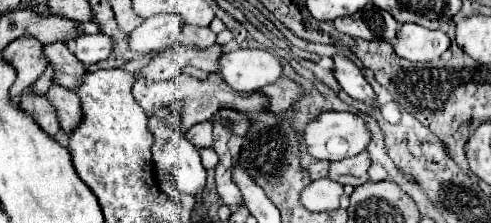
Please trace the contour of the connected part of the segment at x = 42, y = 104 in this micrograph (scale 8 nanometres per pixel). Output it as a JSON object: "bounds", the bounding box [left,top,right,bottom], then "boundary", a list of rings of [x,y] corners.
{"bounds":[20,90,60,136],"boundary":[[[24,90],[20,94],[20,106],[34,114],[36,116],[36,122],[50,134],[50,136],[56,136],[56,132],[60,130],[60,122],[58,122],[58,116],[56,116],[56,110],[54,106],[50,104],[50,100],[42,94],[34,94],[30,90]]]}

